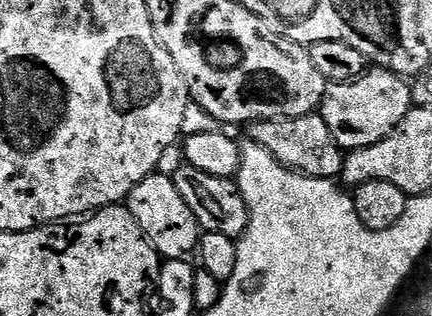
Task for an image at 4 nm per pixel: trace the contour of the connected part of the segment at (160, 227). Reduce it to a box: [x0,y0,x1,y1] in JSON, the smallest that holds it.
[127,172,203,261]

